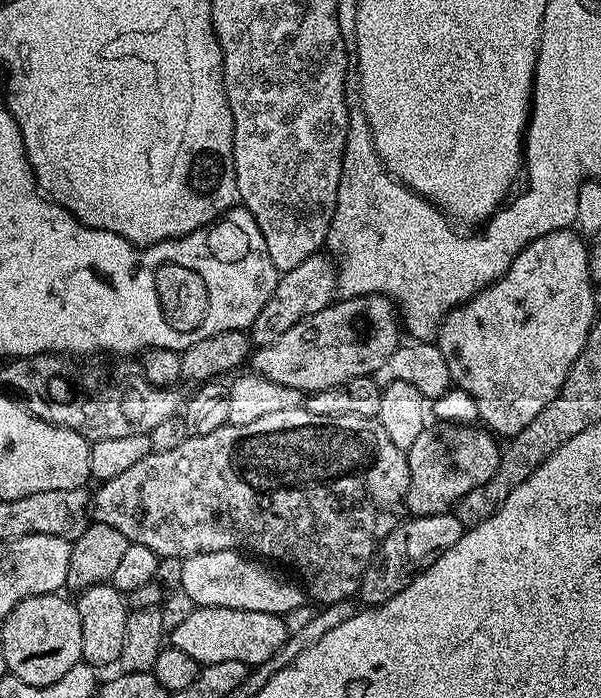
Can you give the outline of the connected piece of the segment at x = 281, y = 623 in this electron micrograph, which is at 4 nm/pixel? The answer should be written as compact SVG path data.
M197 606L177 628L171 629L171 647L190 654L201 664L214 662L242 662L255 666L273 657L290 633L284 616L262 614L262 610L234 610L233 608L201 608Z

